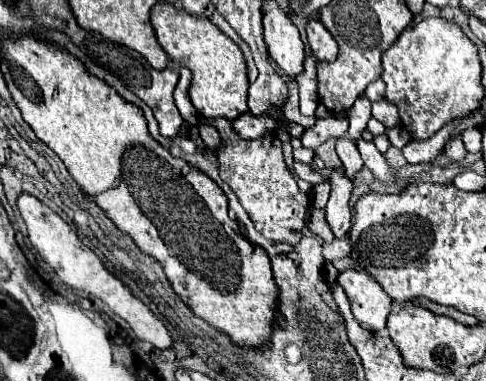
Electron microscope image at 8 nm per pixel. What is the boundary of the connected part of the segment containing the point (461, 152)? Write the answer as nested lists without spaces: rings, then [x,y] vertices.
[[[456,137],[456,139],[448,141],[446,147],[444,147],[444,155],[446,155],[448,159],[460,163],[460,161],[466,157],[466,149],[464,149],[464,145],[462,145],[462,137]]]

